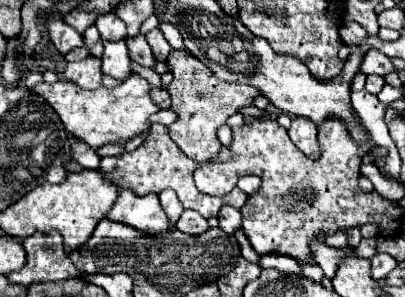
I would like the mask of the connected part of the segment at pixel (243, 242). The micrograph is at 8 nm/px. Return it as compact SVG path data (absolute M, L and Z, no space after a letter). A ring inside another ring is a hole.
M237 231L237 233L235 233L235 237L237 237L237 241L239 241L239 247L241 247L241 255L243 255L245 259L249 259L251 263L259 263L259 255L253 251L253 247L251 247L251 243L247 241L245 233L243 233L243 231Z

